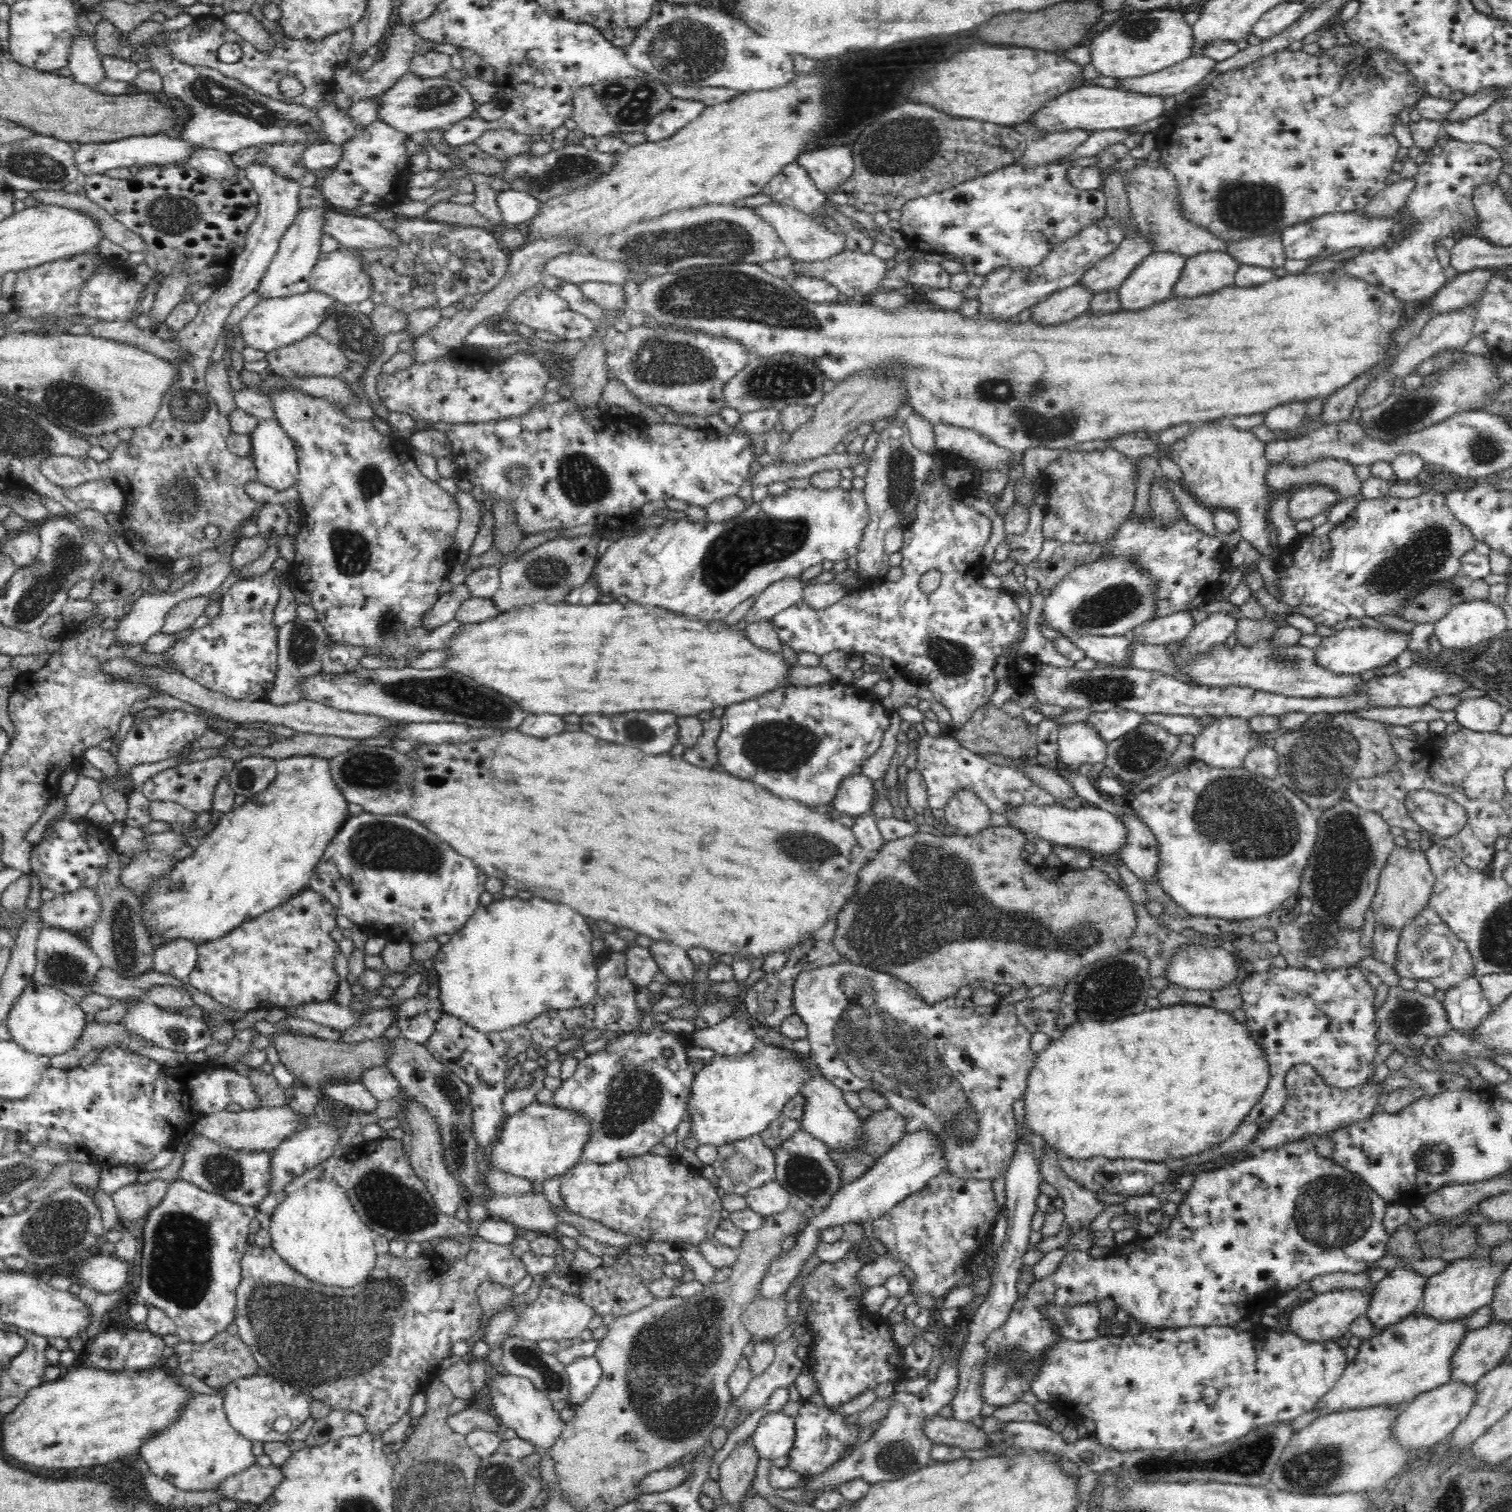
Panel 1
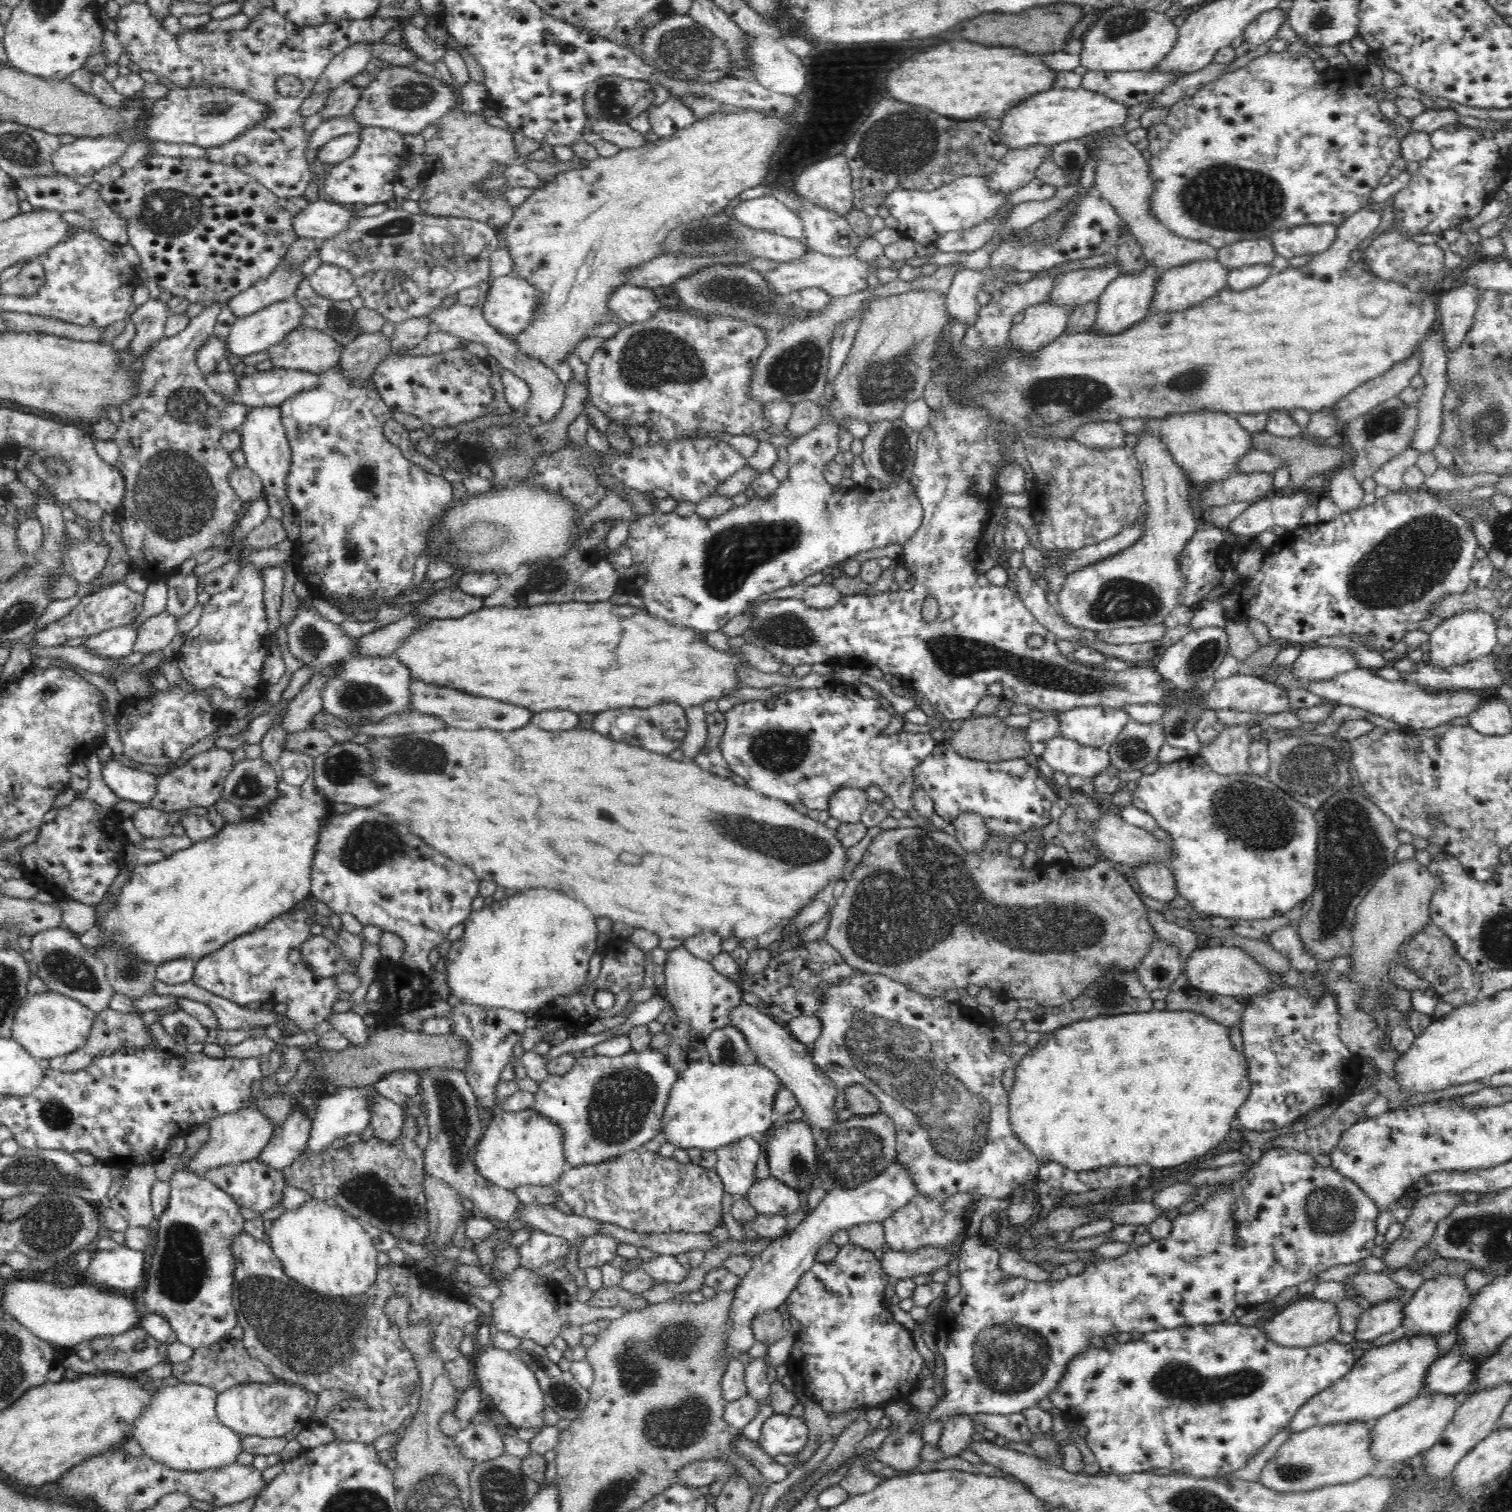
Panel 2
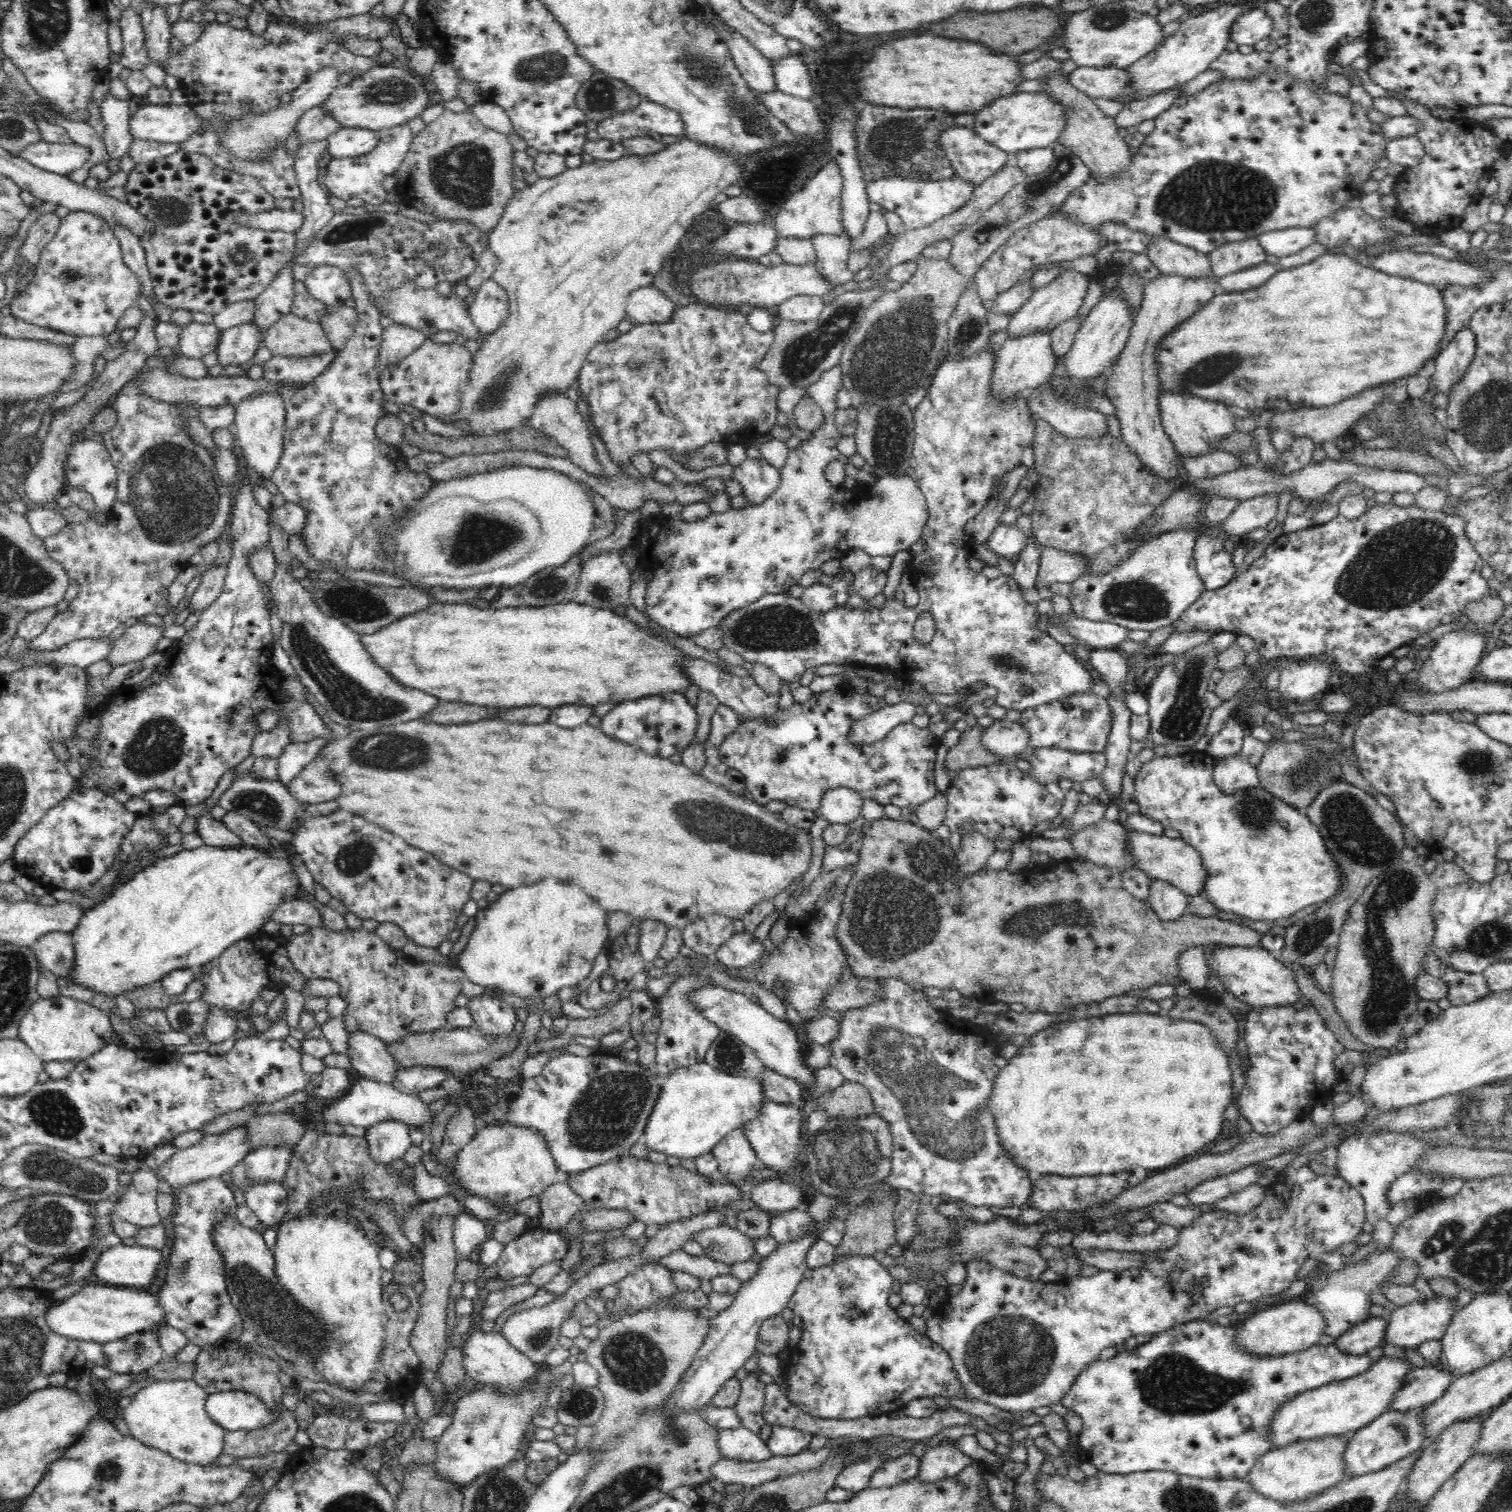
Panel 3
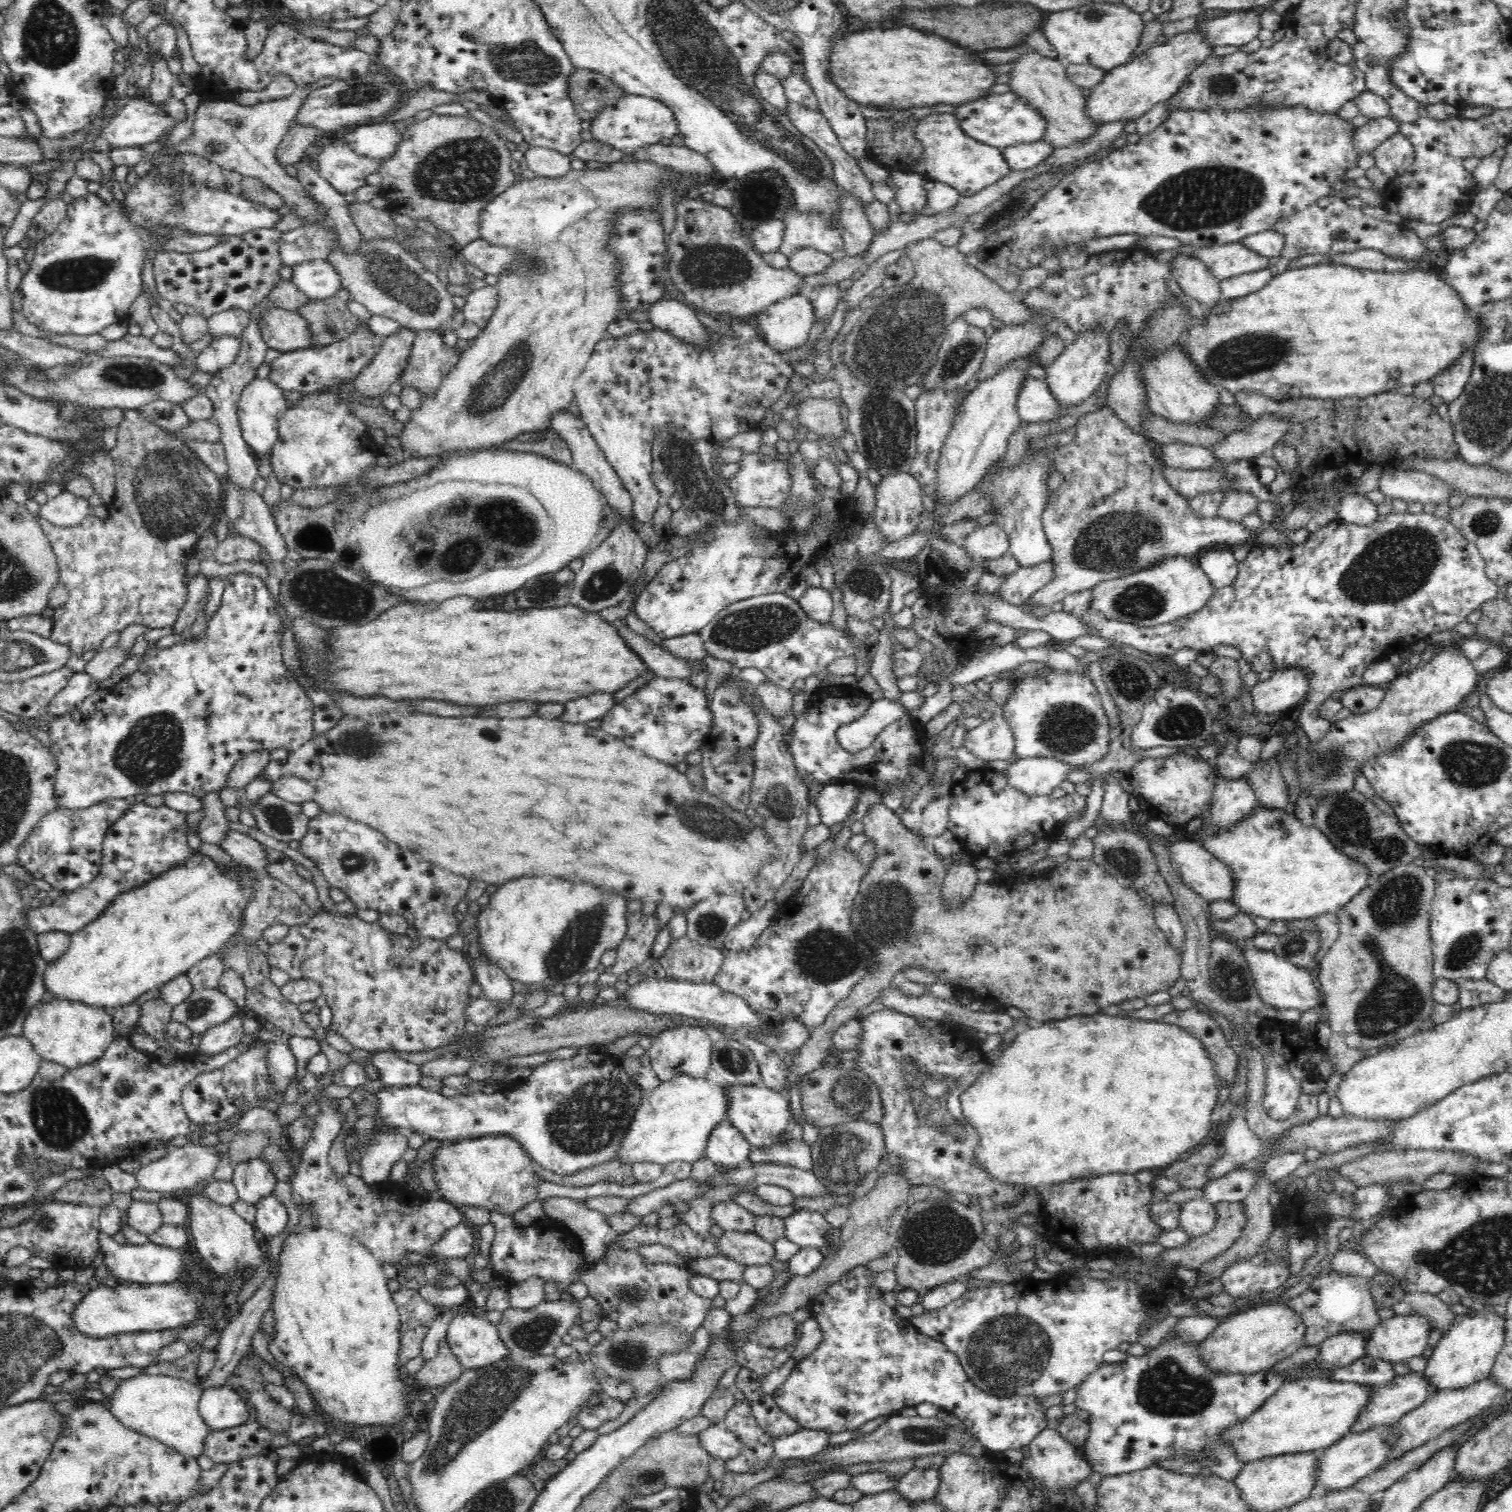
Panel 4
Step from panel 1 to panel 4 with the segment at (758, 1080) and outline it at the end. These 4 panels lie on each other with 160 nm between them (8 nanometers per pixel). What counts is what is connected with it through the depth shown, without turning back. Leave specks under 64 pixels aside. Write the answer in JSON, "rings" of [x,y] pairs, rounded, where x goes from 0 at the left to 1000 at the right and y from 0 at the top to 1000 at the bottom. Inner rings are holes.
{"rings":[[[455,710],[447,711],[437,715],[426,725],[408,765],[415,771],[421,769],[440,771],[448,768],[458,770],[466,765],[471,748],[481,740],[481,736],[480,716],[472,712],[459,713]]]}

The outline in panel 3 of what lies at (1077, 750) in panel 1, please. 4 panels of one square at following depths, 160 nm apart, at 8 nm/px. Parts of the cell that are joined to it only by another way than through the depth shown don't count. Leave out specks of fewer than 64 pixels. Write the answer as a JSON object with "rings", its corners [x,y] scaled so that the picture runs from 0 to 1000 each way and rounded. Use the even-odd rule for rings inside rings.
{"rings":[[[697,493],[686,495],[681,501],[682,513],[688,519],[700,517],[701,515],[717,517],[729,513],[732,506],[731,497],[710,497]]]}

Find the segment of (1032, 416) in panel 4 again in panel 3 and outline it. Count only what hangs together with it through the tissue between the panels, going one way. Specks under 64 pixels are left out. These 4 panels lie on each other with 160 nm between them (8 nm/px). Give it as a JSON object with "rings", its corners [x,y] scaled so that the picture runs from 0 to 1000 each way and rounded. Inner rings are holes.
{"rings":[[[693,253],[680,261],[681,269],[685,276],[694,279],[696,284],[705,290],[729,291],[733,288],[733,277],[725,271],[714,271],[697,263]]]}

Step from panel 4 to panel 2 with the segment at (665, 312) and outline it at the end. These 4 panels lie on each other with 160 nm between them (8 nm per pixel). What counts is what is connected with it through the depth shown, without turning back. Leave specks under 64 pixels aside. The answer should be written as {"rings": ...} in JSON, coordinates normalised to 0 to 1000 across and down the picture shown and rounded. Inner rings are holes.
{"rings":[[[414,187],[406,189],[402,194],[402,204],[407,209],[413,212],[415,215],[429,212],[438,203],[432,192]]]}

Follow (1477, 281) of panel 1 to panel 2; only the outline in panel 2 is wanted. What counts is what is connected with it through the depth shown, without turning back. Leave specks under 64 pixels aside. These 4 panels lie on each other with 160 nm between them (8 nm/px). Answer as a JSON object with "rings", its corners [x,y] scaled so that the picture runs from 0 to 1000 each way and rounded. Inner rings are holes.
{"rings":[[[972,187],[962,190],[954,190],[949,202],[952,206],[952,216],[956,222],[956,229],[958,232],[964,230],[971,221],[979,196],[980,192]]]}

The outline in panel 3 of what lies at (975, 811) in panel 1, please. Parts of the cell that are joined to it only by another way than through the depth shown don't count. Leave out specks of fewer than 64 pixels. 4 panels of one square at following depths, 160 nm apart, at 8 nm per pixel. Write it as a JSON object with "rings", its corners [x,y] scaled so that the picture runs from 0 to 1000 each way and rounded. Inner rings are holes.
{"rings":[[[640,549],[636,552],[635,560],[632,561],[634,575],[638,578],[647,577],[653,573],[652,570],[658,562],[657,556],[651,552],[646,549]]]}

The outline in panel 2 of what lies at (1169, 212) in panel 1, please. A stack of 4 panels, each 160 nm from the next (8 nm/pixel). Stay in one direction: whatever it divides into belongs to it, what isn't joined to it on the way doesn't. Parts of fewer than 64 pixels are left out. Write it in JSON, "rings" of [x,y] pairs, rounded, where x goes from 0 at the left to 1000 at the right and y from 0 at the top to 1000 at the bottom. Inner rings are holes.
{"rings":[[[733,90],[723,93],[721,99],[728,97],[728,105],[724,112],[724,126],[731,131],[738,138],[756,165],[757,171],[763,176],[774,178],[790,173],[802,172],[806,169],[806,164],[794,159],[786,158],[775,154],[761,141],[761,131],[764,126],[761,108],[757,105],[755,100],[742,90]]]}

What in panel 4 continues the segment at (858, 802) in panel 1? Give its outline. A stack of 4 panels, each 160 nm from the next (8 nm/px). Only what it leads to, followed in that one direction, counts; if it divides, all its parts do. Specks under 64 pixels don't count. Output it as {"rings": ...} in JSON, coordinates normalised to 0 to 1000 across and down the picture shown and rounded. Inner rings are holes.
{"rings":[[[554,517],[546,520],[539,527],[543,544],[552,546],[558,544],[565,537],[569,521],[565,517]]]}

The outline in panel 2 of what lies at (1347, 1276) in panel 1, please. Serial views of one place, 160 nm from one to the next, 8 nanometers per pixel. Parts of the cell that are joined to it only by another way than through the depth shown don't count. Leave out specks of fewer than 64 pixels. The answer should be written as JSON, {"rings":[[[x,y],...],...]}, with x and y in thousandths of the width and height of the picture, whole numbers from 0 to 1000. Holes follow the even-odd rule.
{"rings":[[[901,840],[892,847],[889,847],[888,849],[892,848],[894,849],[894,853],[907,862],[918,860],[918,858],[927,858],[929,861],[931,861],[935,855],[932,853],[927,854],[927,851],[920,847],[917,841],[910,842]]]}

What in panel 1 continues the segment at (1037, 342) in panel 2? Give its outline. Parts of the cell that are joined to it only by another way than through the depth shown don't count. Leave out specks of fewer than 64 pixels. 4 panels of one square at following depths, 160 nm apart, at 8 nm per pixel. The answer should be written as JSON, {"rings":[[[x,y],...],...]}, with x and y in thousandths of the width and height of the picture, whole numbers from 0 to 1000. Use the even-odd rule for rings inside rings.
{"rings":[[[713,186],[694,194],[682,204],[682,206],[689,214],[701,214],[720,206],[723,196],[724,193]]]}

